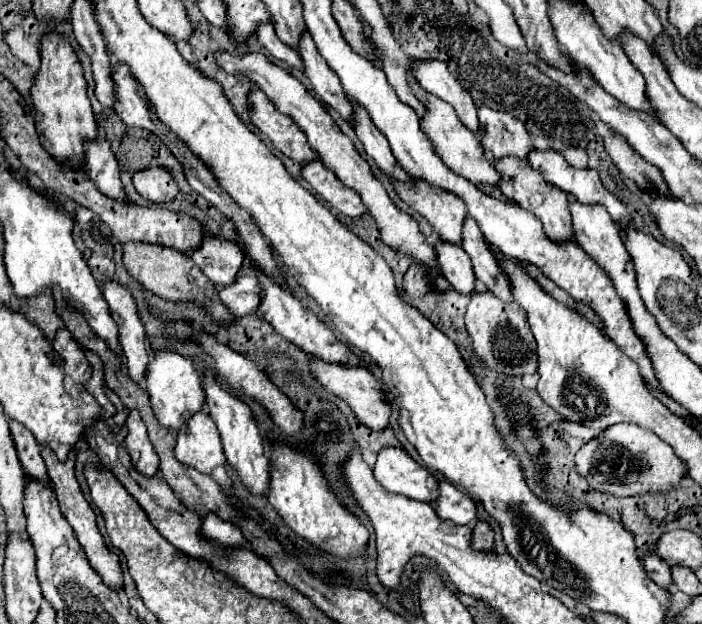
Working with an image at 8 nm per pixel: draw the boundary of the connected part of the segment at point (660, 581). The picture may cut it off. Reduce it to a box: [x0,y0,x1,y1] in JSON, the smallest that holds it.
[642,550,672,590]

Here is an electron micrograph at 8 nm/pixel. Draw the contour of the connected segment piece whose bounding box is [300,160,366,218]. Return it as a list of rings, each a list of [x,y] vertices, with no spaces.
[[[312,160],[308,164],[302,164],[300,176],[336,212],[342,212],[344,216],[350,216],[350,218],[356,218],[366,212],[364,204],[360,202],[360,196],[354,190],[348,190],[340,180],[336,180],[336,174],[326,170],[320,160]]]

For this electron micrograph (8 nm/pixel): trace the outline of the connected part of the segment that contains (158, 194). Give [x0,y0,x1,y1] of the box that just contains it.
[132,166,178,204]

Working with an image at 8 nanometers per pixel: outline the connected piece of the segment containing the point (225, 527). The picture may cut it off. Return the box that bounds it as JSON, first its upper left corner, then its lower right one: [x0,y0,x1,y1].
[202,514,248,548]

